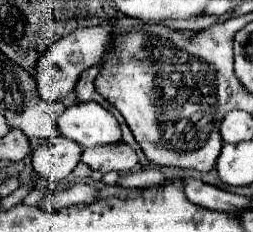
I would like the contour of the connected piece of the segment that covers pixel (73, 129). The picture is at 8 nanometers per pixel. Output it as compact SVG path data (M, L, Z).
M76 103L60 117L60 131L80 147L102 147L122 143L122 131L116 117L102 105Z

